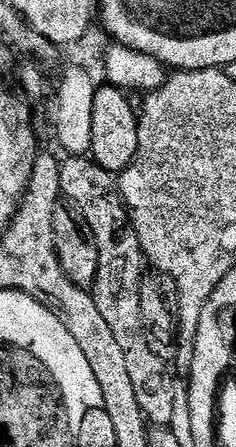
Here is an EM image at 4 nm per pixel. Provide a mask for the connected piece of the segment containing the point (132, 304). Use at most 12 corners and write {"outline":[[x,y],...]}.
{"outline":[[61,162],[61,192],[99,248],[95,308],[129,358],[135,392],[167,389],[139,284],[147,259],[118,179]]}

